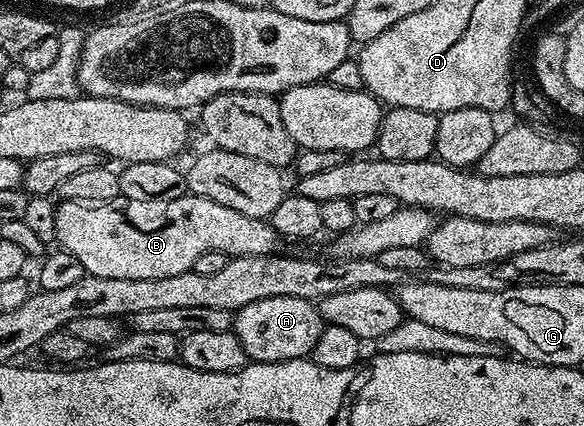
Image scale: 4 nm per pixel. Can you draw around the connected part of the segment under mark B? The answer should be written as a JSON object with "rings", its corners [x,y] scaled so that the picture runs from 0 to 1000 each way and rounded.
{"rings":[[[317,455],[291,474],[229,474],[228,469],[190,469],[149,479],[125,469],[103,469],[96,479],[96,561],[111,592],[127,596],[140,615],[146,641],[168,653],[284,653],[291,643],[329,636],[339,596],[378,592],[399,601],[464,601],[481,580],[479,552],[466,538],[459,516],[428,512],[380,484],[380,474],[360,474]]]}

